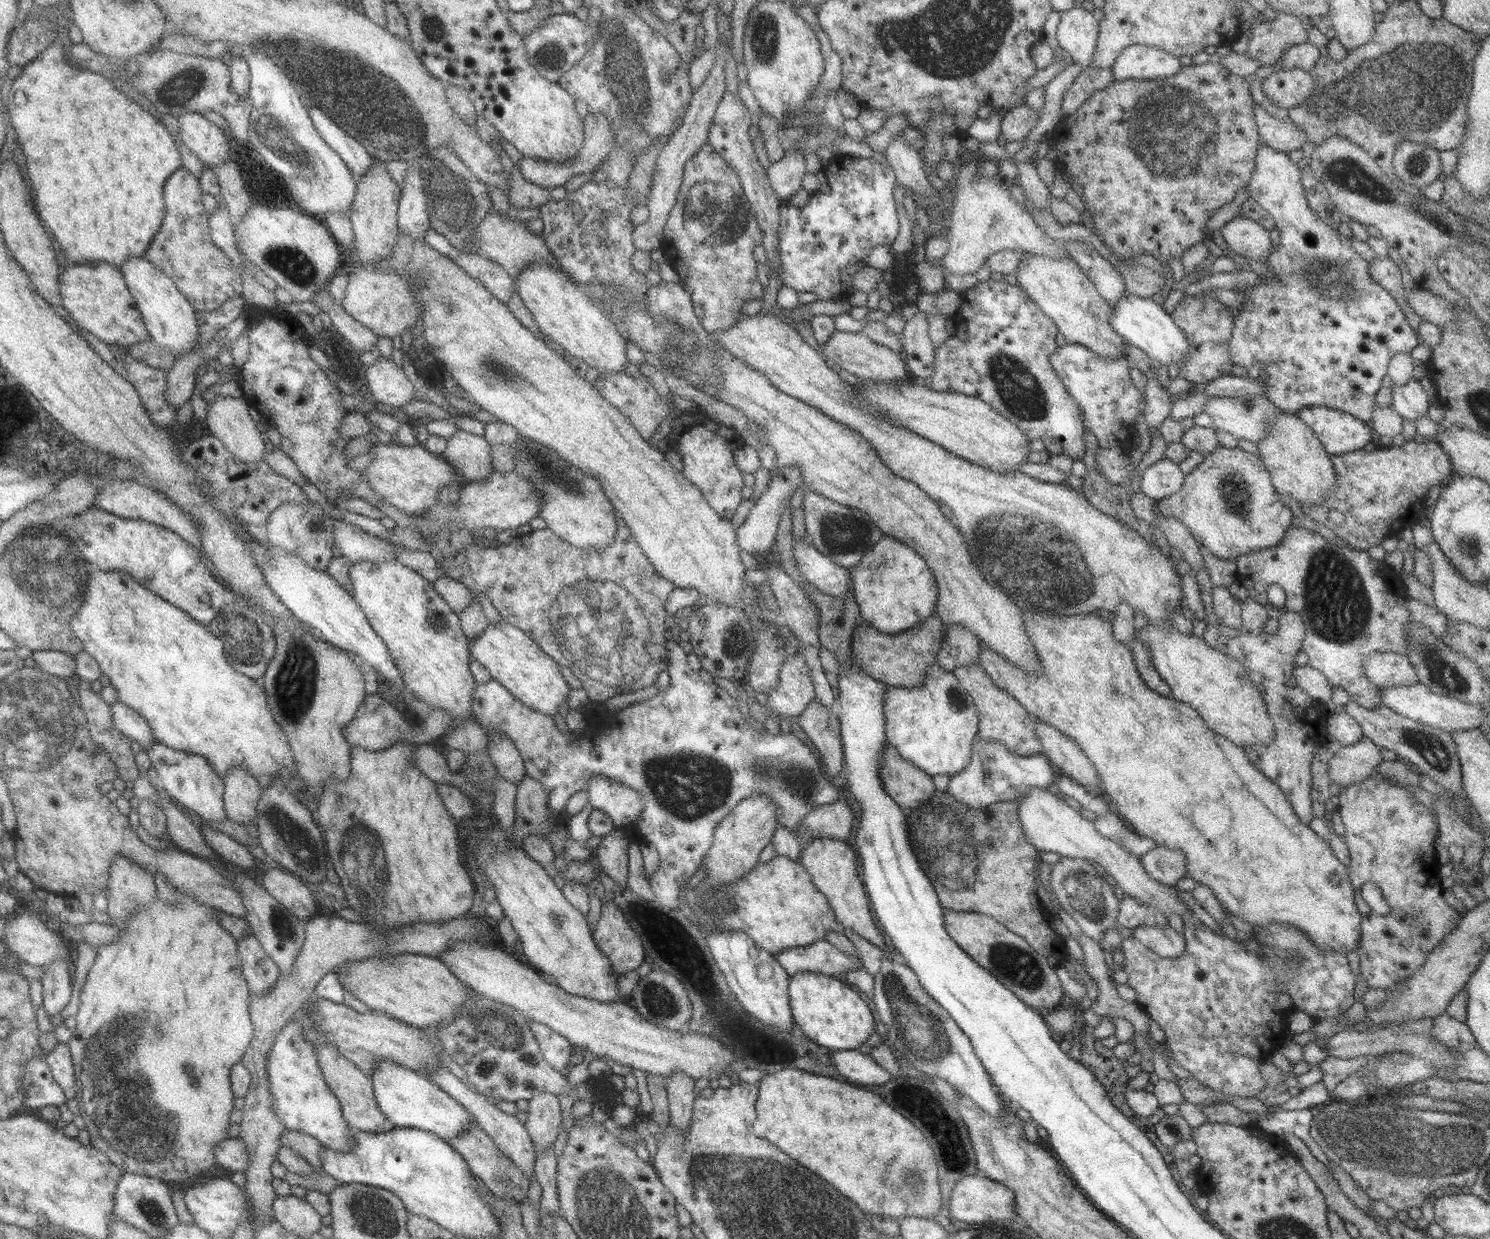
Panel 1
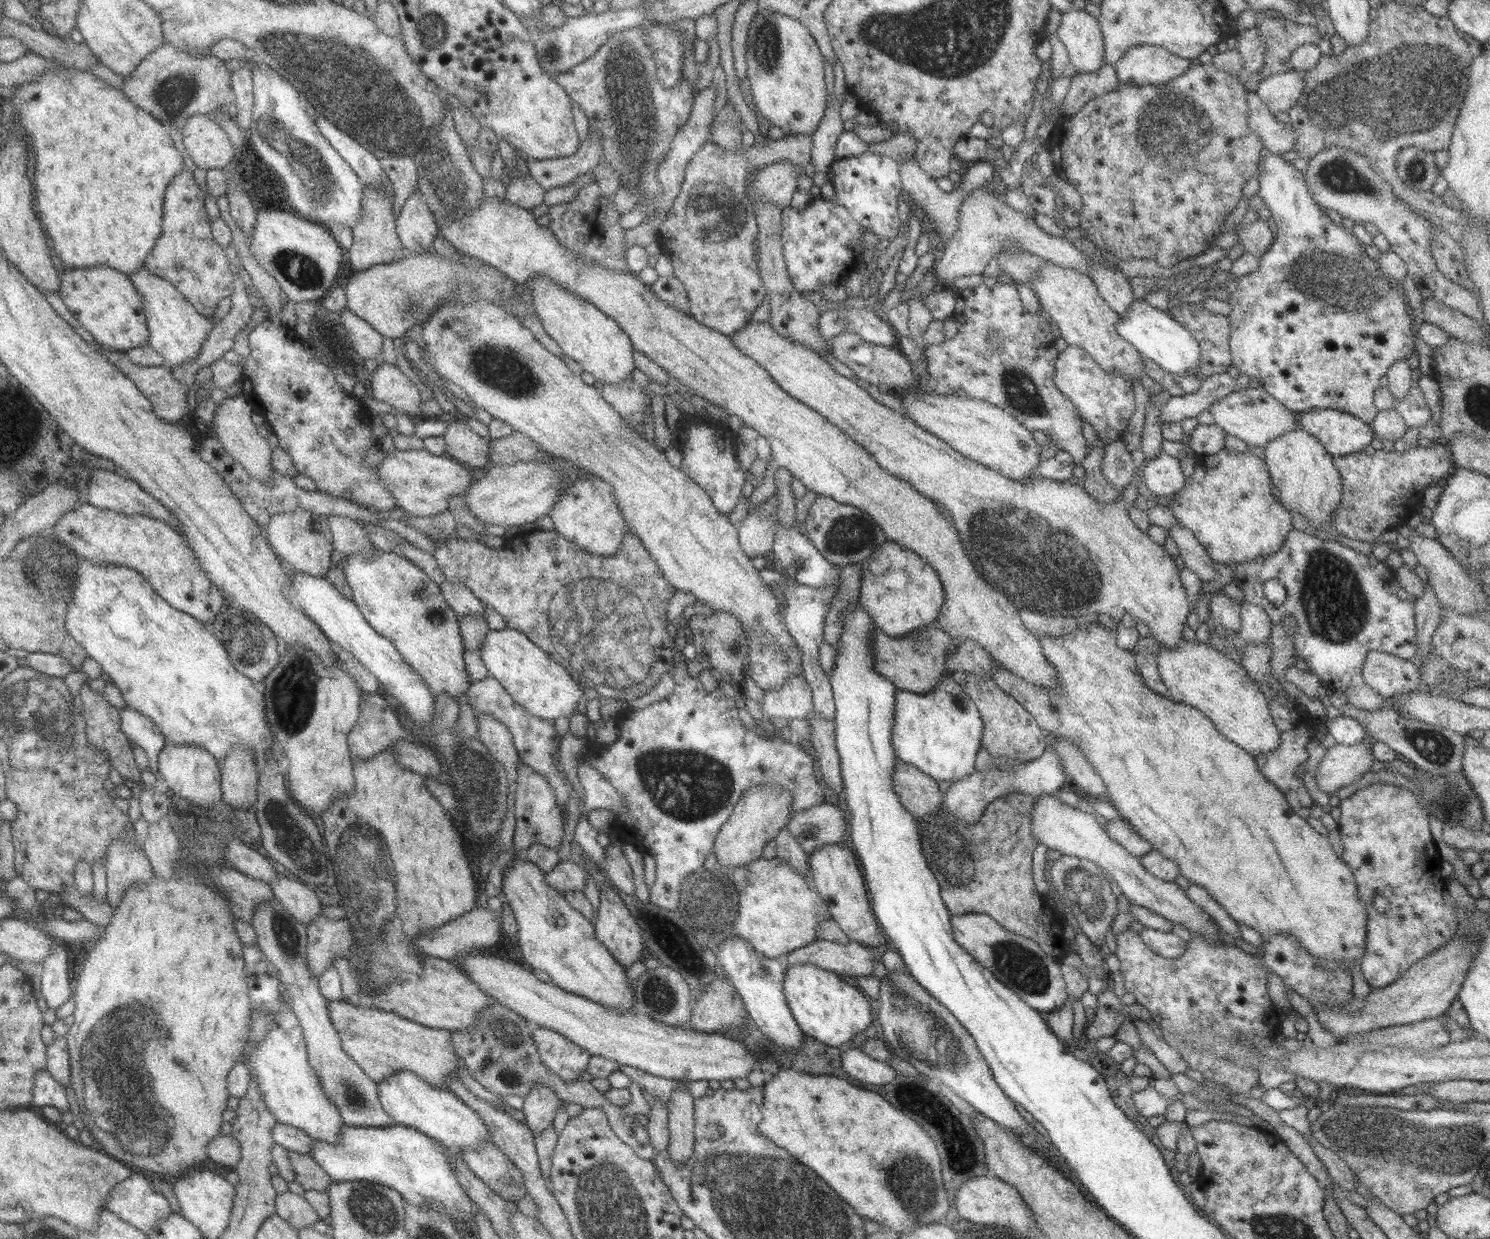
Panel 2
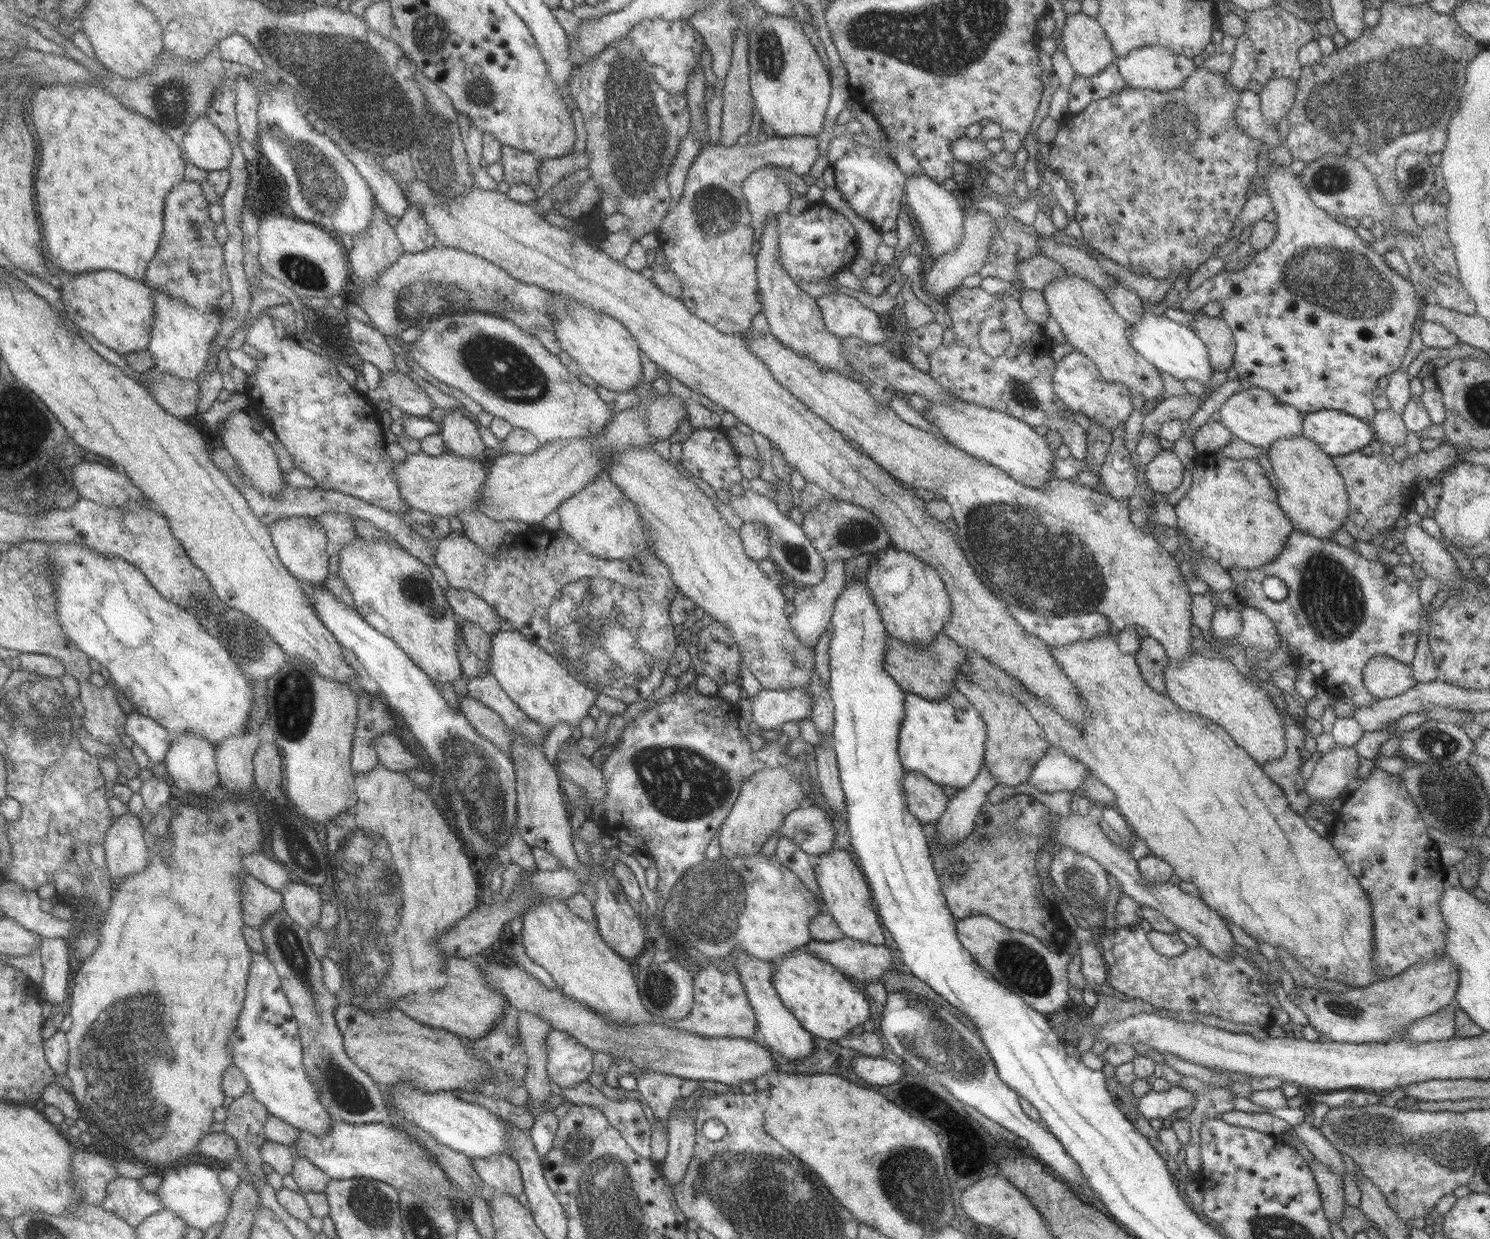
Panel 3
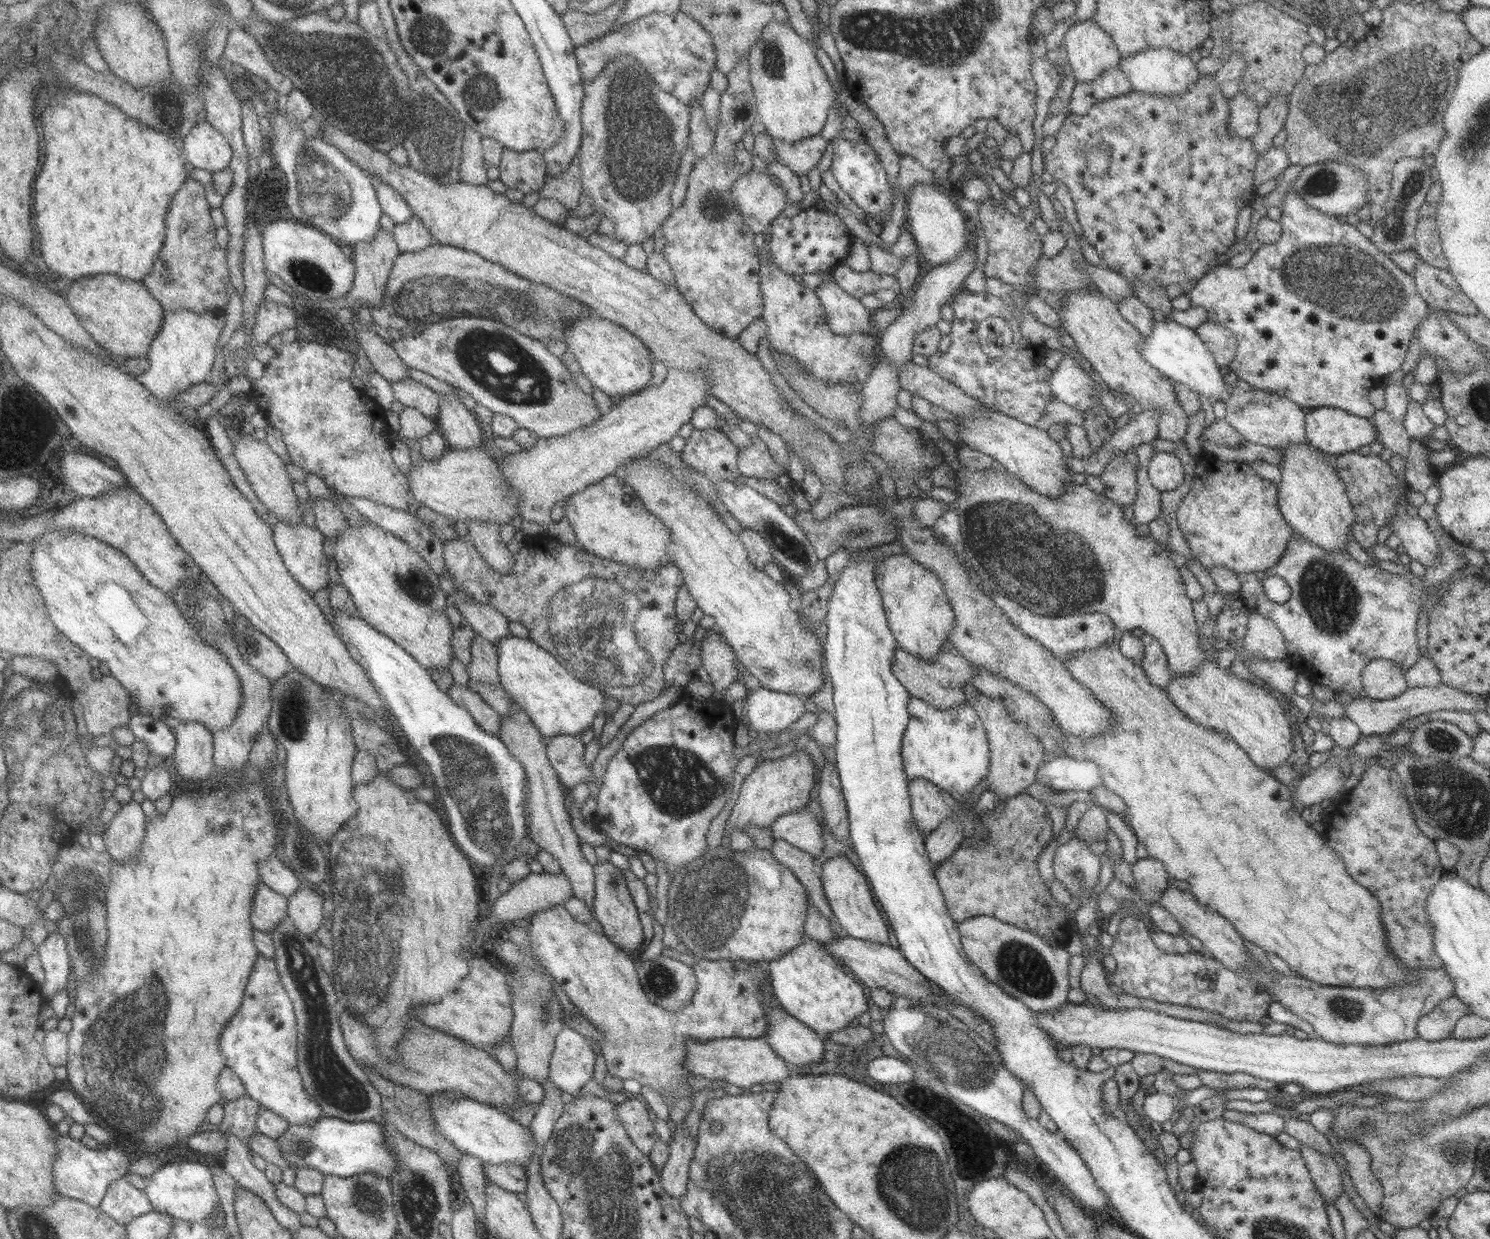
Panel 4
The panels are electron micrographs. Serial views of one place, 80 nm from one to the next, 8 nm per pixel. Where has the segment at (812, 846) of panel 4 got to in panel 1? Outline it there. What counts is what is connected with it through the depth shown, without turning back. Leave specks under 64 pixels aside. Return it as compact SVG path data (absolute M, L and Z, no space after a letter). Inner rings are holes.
M839 800L815 808L800 823L796 836L802 840L804 846L816 837L828 837L846 841L852 834L856 813L852 804Z

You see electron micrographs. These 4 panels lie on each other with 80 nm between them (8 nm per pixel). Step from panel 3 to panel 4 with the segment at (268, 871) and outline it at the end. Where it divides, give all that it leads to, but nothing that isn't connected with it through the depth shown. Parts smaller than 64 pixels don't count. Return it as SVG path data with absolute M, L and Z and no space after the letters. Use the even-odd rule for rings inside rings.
M276 856L264 860L258 864L259 880L272 890L287 896L303 886L290 868L287 868Z

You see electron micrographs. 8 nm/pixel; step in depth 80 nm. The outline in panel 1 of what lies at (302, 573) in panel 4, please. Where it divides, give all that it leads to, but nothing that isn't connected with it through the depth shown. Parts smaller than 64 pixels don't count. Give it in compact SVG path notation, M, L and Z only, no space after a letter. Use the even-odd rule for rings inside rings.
M285 502L269 514L266 528L268 544L297 554L312 568L325 571L334 556L332 552L335 545L334 521L318 505Z

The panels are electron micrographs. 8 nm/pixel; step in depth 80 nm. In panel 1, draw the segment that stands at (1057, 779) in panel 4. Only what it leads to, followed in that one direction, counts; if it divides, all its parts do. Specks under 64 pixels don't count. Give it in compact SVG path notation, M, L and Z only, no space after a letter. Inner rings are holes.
M976 737L972 746L972 756L966 768L954 773L950 778L947 793L956 802L967 804L971 809L1016 801L1026 796L1030 788L1045 788L1056 782L1057 770L1045 755L1018 756L1012 754L1004 744L994 739Z

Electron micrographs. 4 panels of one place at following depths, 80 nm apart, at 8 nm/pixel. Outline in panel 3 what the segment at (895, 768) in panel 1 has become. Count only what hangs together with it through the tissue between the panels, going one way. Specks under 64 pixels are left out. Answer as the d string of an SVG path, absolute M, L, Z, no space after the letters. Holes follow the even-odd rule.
M905 770L902 787L909 811L922 824L937 824L949 800L943 788L921 772L913 770Z

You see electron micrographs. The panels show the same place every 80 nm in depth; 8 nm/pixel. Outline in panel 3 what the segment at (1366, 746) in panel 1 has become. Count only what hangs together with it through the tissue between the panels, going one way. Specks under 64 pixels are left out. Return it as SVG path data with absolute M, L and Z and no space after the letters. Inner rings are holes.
M1337 745L1322 753L1312 777L1306 781L1306 794L1312 802L1341 797L1346 786L1357 776L1360 757L1354 747Z

